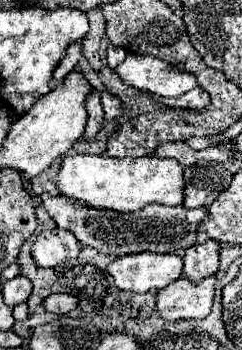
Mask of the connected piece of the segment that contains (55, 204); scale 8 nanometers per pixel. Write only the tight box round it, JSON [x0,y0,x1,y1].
[41,196,207,256]

